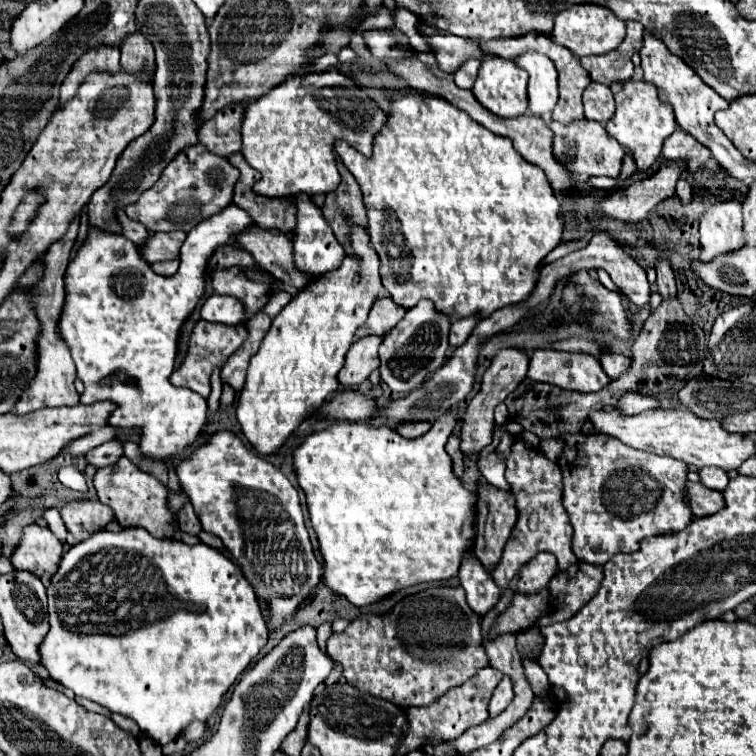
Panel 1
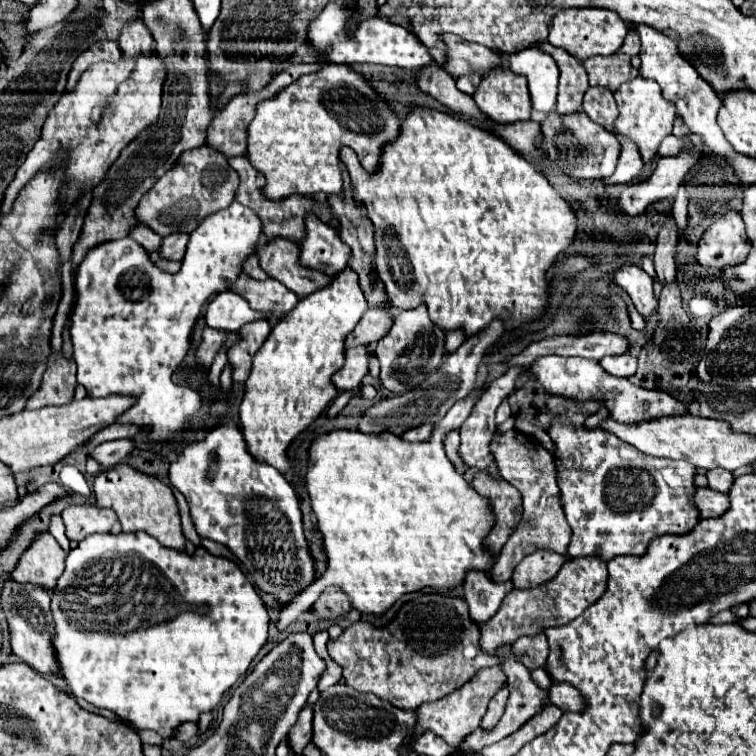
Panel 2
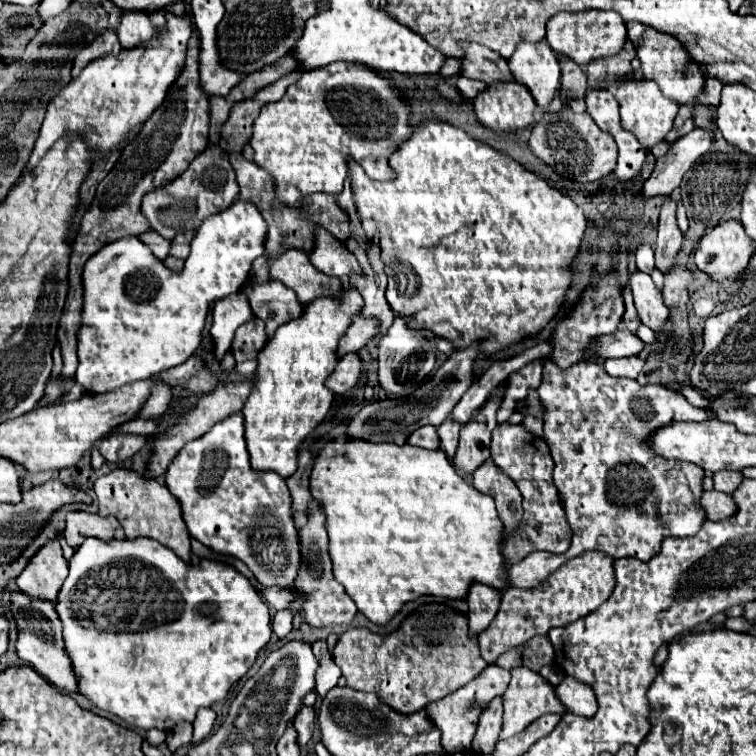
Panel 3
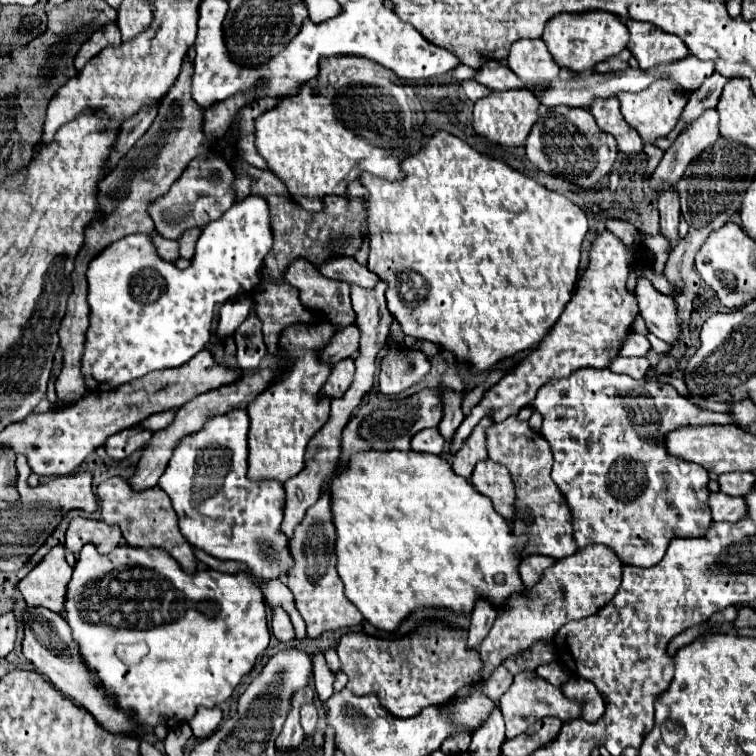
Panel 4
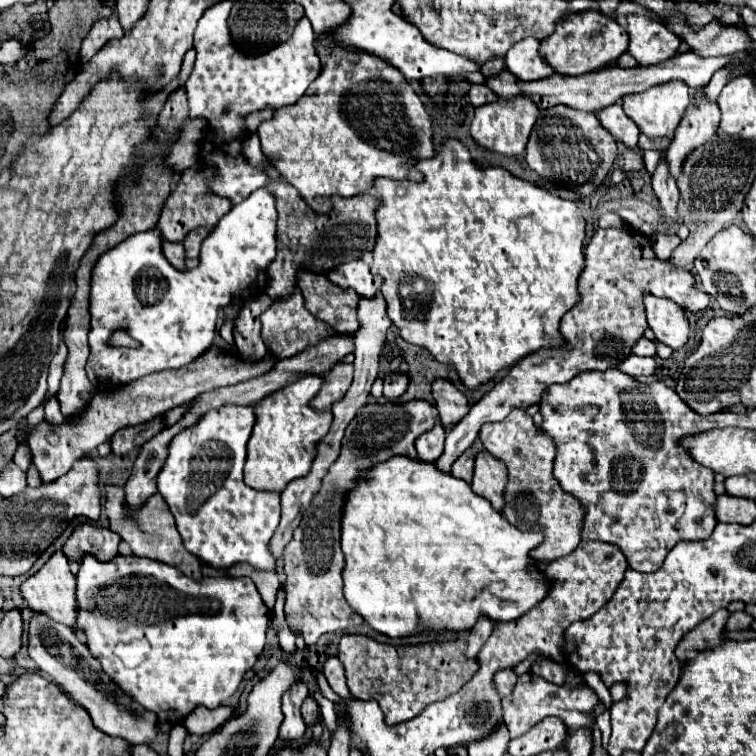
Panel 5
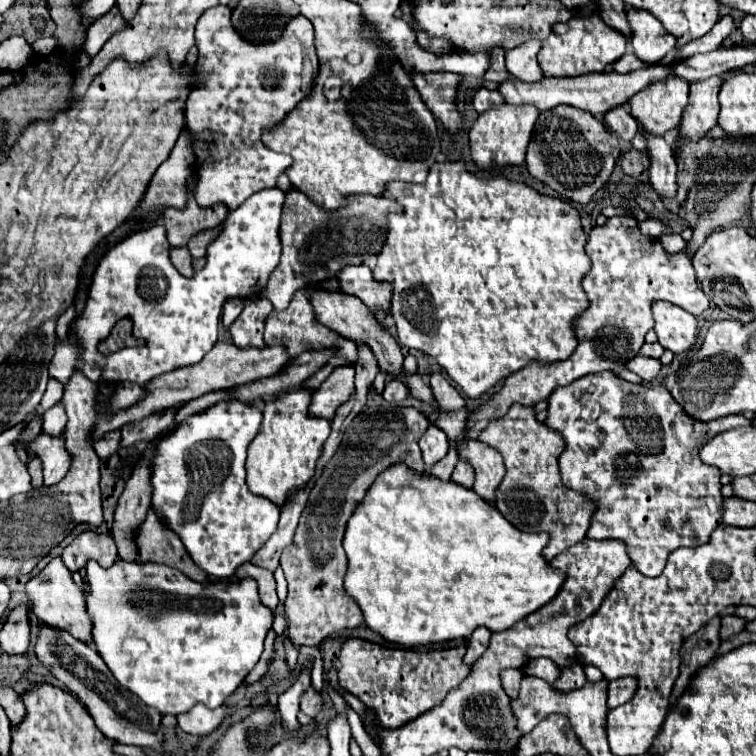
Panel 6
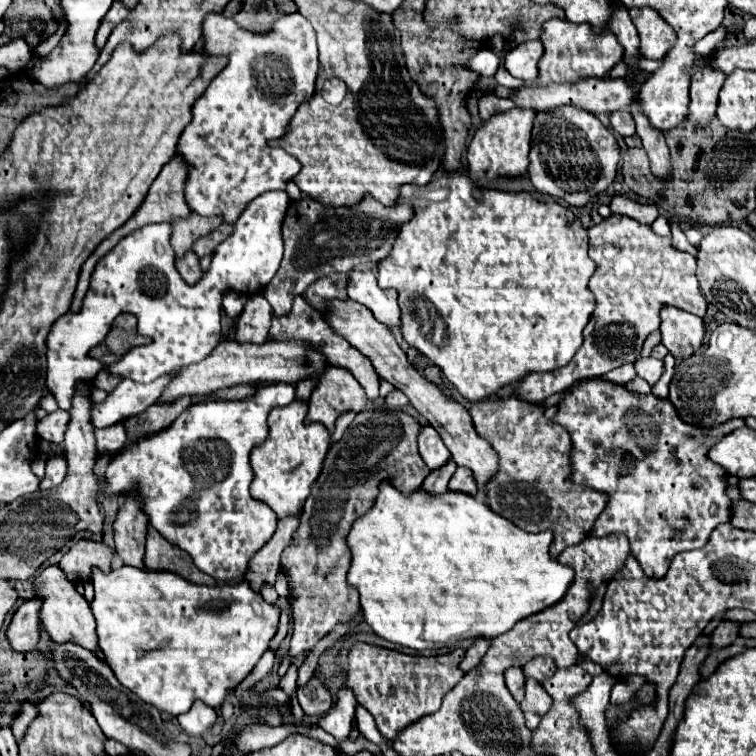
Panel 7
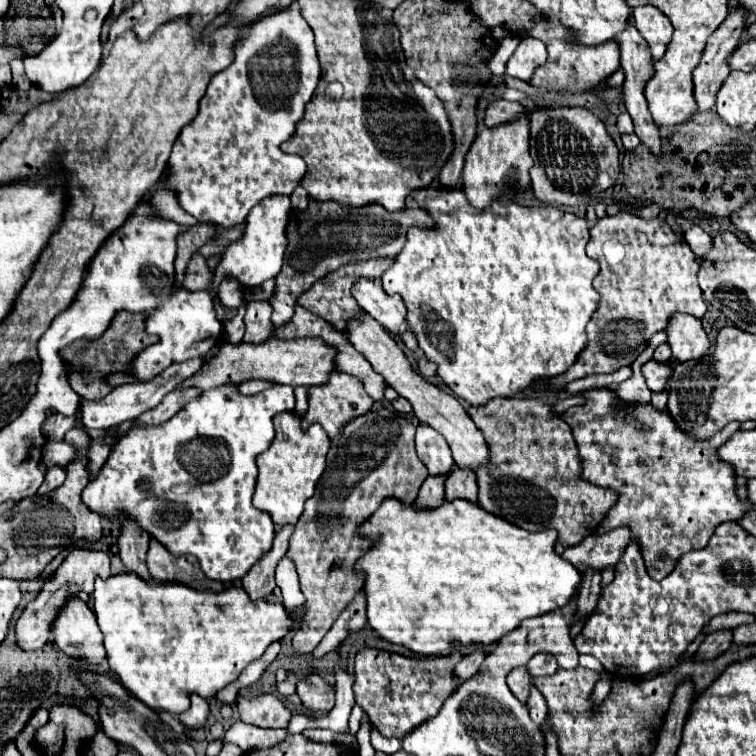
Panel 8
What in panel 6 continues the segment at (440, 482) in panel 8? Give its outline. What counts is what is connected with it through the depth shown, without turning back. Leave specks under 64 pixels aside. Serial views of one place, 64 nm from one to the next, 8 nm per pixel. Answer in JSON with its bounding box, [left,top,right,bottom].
[430,450,458,482]

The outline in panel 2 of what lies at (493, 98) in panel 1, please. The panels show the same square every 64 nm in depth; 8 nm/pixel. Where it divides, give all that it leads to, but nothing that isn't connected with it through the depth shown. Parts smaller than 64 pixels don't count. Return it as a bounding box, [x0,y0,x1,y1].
[472,70,532,124]

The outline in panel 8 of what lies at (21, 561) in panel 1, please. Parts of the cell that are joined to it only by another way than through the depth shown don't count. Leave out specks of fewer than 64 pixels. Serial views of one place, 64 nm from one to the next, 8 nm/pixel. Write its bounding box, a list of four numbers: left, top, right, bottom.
[54,598,106,666]

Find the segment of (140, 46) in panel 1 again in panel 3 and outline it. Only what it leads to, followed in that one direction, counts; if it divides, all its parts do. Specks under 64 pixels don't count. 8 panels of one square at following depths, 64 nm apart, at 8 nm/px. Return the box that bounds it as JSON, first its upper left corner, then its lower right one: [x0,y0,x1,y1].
[118,10,154,50]

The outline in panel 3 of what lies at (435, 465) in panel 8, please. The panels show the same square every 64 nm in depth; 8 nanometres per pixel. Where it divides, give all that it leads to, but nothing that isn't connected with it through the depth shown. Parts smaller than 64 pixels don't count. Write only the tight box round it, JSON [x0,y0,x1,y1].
[408,426,440,450]

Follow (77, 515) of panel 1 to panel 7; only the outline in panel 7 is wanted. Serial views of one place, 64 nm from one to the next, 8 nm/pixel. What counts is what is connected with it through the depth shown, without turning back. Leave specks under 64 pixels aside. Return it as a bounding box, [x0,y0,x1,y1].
[60,540,114,582]

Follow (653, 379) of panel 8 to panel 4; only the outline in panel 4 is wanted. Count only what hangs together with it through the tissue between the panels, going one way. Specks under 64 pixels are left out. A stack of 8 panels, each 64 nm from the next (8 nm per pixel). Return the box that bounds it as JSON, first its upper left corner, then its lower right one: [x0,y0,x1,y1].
[610,358,650,380]

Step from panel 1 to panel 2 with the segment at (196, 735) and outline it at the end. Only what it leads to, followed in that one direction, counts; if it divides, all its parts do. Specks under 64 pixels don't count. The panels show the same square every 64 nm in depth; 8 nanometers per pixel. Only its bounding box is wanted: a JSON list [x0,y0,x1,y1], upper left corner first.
[174,722,198,742]

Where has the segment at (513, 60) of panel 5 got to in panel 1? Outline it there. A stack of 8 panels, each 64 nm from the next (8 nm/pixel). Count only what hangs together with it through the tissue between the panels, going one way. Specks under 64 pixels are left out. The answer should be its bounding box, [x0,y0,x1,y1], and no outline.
[514,52,558,114]

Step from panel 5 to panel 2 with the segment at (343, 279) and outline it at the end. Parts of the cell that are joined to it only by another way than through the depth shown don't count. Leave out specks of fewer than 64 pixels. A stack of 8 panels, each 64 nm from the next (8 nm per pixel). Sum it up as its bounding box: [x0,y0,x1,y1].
[300,216,352,276]

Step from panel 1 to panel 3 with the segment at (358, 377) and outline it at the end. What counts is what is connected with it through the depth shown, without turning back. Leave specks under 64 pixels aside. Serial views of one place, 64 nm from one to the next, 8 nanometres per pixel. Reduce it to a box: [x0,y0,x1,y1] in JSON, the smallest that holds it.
[326,354,362,396]

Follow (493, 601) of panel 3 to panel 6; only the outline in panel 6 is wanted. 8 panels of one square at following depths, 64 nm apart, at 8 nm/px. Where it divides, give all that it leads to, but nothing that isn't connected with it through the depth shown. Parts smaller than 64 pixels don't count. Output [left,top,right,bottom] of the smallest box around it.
[464,628,490,664]

